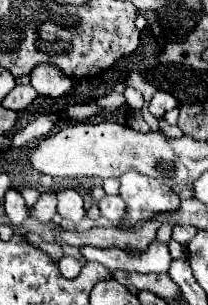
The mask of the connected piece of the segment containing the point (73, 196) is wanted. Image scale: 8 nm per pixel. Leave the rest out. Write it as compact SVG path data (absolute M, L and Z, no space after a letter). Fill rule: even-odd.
M65 189L65 191L57 193L57 199L59 199L57 211L61 213L63 219L71 219L73 223L79 223L85 217L83 197L75 189Z

